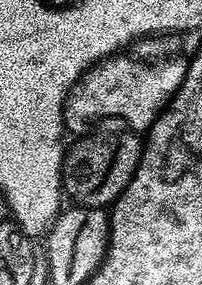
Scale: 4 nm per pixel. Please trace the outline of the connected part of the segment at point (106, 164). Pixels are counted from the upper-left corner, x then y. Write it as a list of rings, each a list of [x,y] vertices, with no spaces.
[[[120,130],[117,136],[88,136],[85,140],[80,140],[76,145],[67,149],[64,157],[64,166],[62,169],[62,188],[73,205],[83,206],[93,210],[99,210],[100,207],[111,205],[114,197],[123,192],[126,183],[126,177],[136,171],[140,164],[140,154],[142,151],[142,140],[137,133],[131,130]]]

